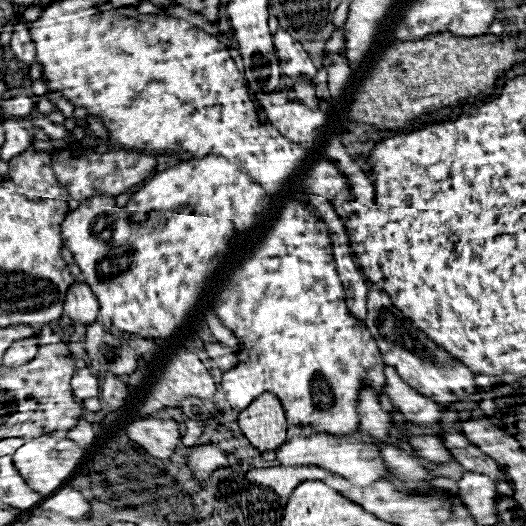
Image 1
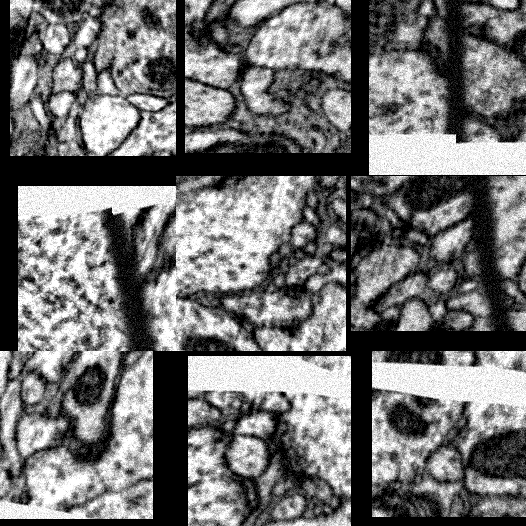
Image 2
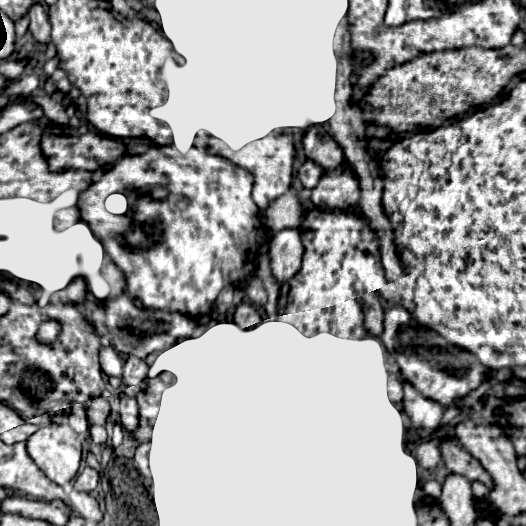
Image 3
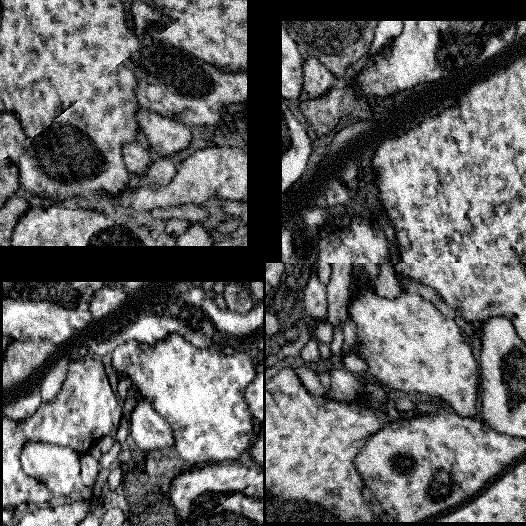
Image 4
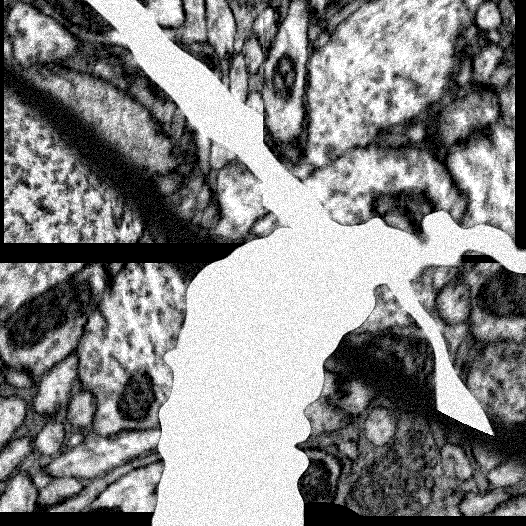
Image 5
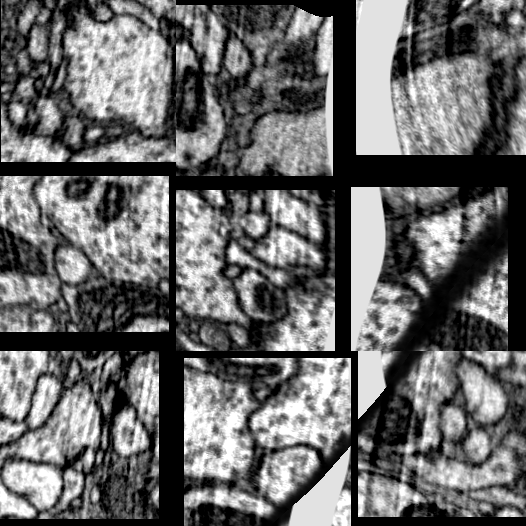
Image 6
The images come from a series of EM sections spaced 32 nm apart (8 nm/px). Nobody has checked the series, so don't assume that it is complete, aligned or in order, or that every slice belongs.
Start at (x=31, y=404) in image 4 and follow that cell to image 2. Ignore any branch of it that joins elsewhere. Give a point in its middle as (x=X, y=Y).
(x=147, y=102)

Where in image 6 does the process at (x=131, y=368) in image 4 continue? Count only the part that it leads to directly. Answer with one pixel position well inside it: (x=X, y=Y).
(x=201, y=416)

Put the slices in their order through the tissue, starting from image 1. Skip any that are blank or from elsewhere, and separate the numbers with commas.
1, 3, 2, 5, 6, 4

